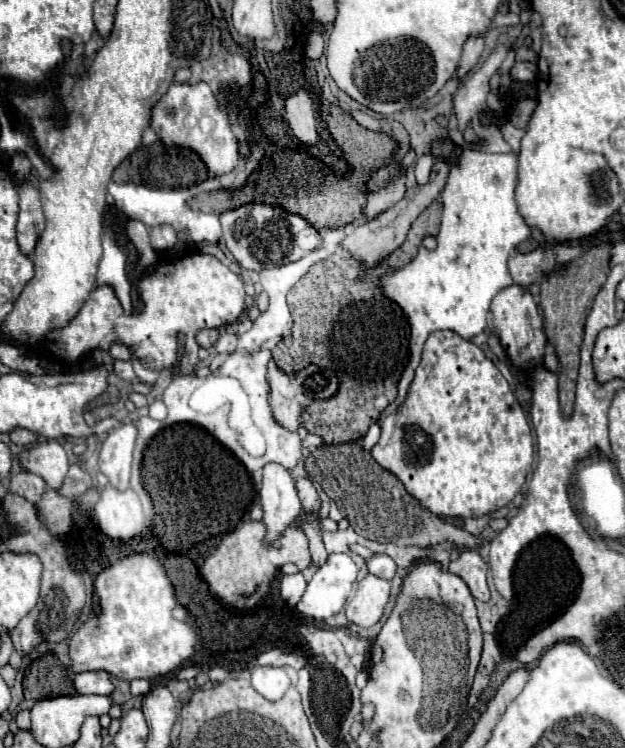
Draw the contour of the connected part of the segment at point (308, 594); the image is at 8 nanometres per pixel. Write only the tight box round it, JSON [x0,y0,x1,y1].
[297,553,357,621]

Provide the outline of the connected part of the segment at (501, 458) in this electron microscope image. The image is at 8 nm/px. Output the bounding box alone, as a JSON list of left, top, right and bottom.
[371,331,533,517]

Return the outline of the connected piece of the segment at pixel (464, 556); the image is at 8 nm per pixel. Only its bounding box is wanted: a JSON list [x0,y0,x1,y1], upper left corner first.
[449,551,489,601]

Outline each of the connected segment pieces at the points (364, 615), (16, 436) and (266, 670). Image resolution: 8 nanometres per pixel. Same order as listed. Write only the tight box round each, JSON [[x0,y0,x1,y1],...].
[[347,575,391,627],[9,429,35,445],[251,667,291,701]]

